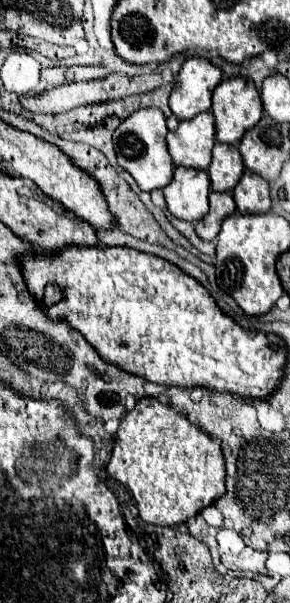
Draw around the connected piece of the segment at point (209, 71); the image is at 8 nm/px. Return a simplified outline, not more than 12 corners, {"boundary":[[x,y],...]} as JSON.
{"boundary":[[189,58],[169,106],[179,120],[211,110],[223,72],[207,58]]}

